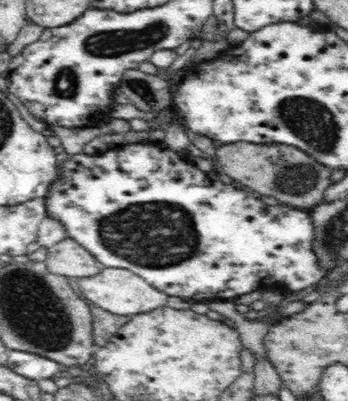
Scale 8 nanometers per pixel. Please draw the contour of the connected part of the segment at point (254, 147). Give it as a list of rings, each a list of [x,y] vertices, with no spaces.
[[[238,141],[232,145],[219,146],[215,150],[214,161],[230,178],[249,186],[256,195],[272,196],[281,203],[299,209],[319,205],[325,188],[331,185],[330,170],[292,145],[270,146],[270,143],[248,144]]]

